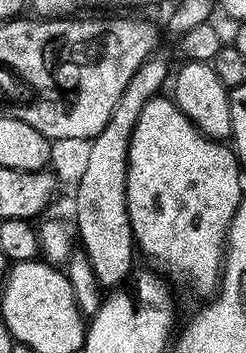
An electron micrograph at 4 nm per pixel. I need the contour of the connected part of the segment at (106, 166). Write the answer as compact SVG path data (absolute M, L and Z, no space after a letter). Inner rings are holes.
M153 54L146 62L142 62L142 66L134 74L134 78L130 78L126 90L122 90L122 98L118 98L118 106L114 106L114 114L110 114L110 122L106 122L103 130L92 137L86 171L83 172L81 181L74 189L77 202L74 228L76 226L80 231L79 247L87 256L94 278L100 288L104 290L112 290L123 285L123 280L127 281L133 271L134 241L126 198L128 143L132 140L132 131L146 102L157 97L159 92L156 91L163 86L164 79L166 79L166 84L169 76L170 68L168 72L168 64L160 57L160 54Z

